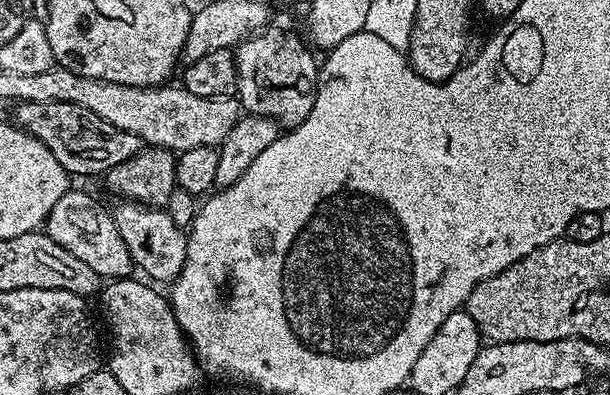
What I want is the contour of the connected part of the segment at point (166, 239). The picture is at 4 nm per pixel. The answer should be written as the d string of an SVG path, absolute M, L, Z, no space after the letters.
M120 202L114 208L116 234L121 245L128 247L132 260L152 280L175 282L188 257L188 238L185 229L175 225L167 211L145 208L142 204Z

